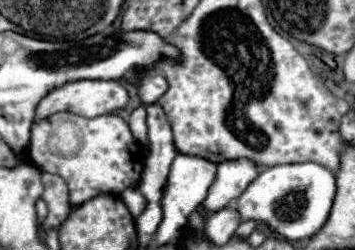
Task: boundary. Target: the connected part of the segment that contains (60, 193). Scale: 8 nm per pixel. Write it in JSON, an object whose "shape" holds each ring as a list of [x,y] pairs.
{"shape":[[[42,172],[42,184],[44,184],[42,198],[48,204],[48,218],[46,222],[42,222],[42,228],[44,230],[60,228],[72,210],[68,200],[68,186],[60,176],[48,172]]]}

